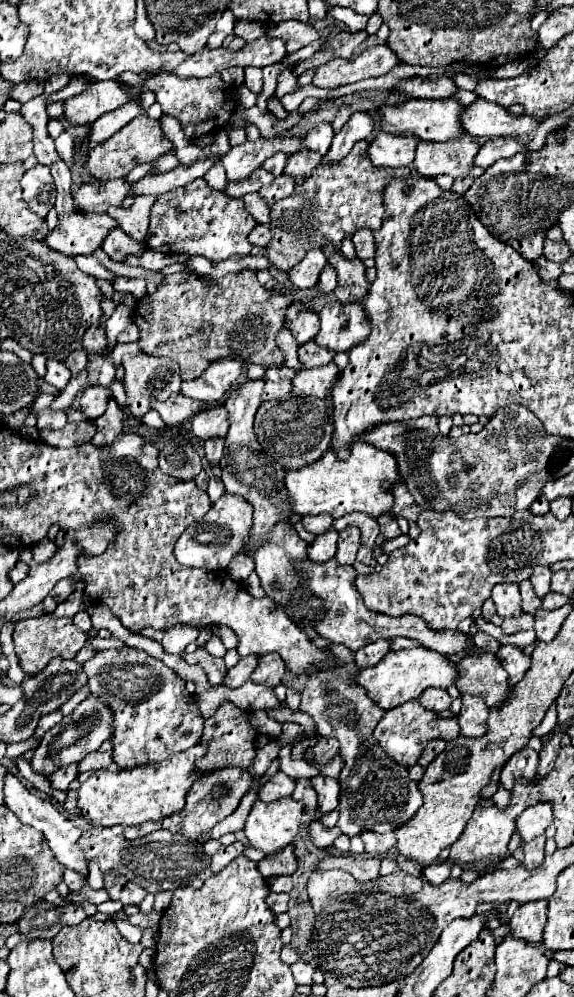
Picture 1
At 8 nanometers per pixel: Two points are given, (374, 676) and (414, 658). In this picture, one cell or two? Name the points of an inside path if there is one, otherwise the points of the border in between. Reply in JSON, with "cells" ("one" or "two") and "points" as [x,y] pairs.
{"cells":"one","points":[[396,670]]}

